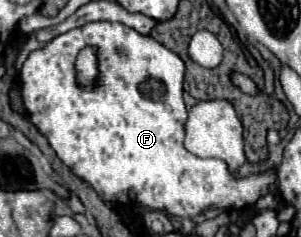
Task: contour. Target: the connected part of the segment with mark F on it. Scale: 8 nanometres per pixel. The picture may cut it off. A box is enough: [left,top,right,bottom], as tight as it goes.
[19,22,275,218]

